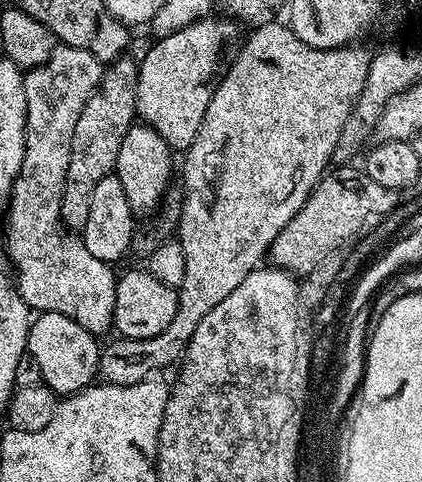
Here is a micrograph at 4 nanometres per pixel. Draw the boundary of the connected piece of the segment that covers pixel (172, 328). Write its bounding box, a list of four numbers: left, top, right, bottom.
[97,20,372,386]

